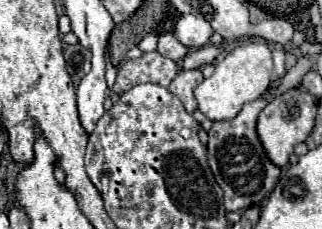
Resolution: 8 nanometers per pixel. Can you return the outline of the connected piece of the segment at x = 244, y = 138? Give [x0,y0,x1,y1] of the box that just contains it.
[208,98,280,210]

